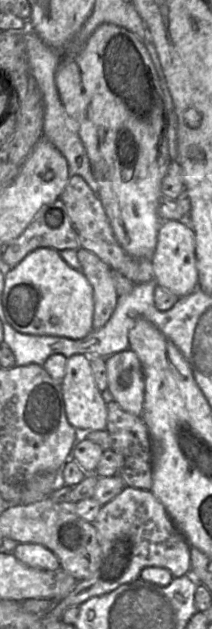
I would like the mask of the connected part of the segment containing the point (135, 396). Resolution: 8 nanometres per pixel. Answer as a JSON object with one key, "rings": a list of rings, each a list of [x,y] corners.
{"rings":[[[128,348],[106,358],[107,388],[126,412],[140,416],[144,403],[145,379],[141,362]]]}

